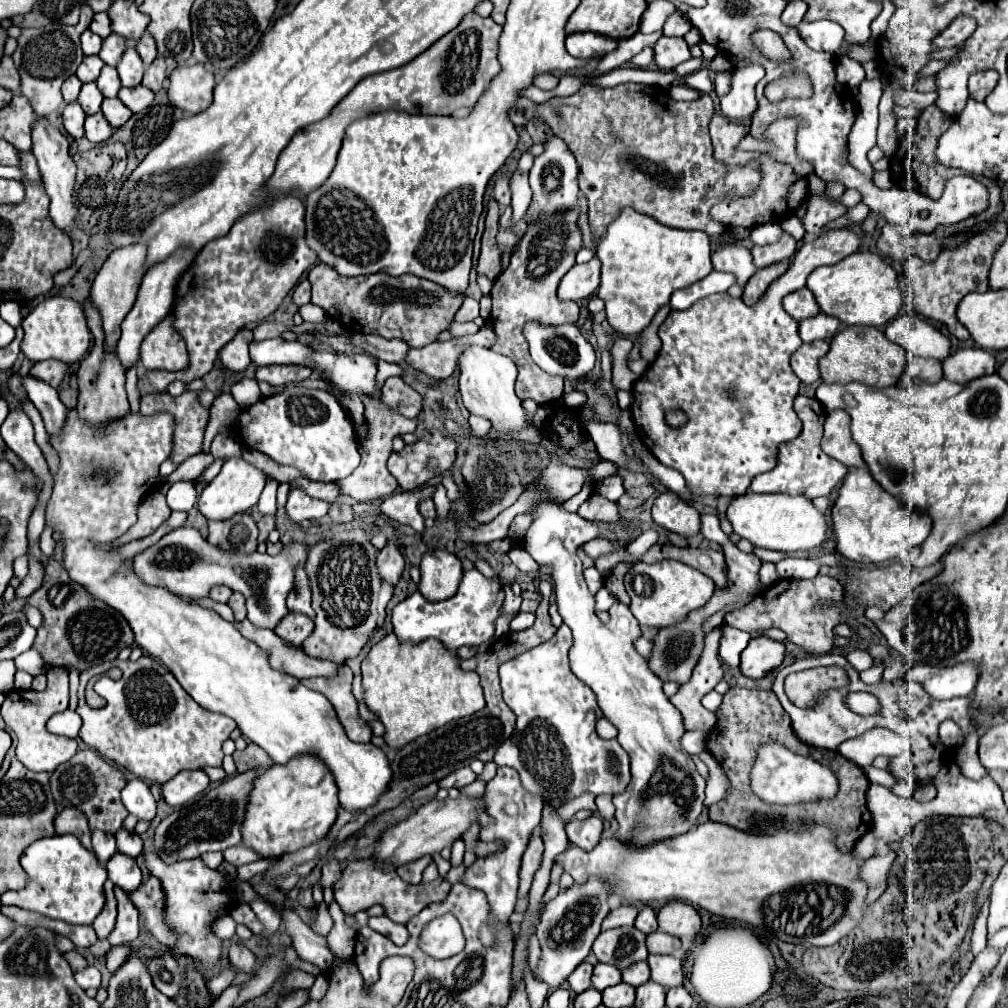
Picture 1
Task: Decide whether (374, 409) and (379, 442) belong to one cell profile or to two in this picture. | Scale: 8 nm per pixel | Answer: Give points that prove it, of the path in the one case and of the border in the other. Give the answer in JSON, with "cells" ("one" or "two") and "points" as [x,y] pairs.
{"cells":"one","points":[[378,442]]}

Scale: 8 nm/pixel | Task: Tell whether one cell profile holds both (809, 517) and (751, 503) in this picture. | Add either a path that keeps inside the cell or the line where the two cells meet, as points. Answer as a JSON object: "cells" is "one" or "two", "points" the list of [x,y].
{"cells":"one","points":[[775,523]]}

